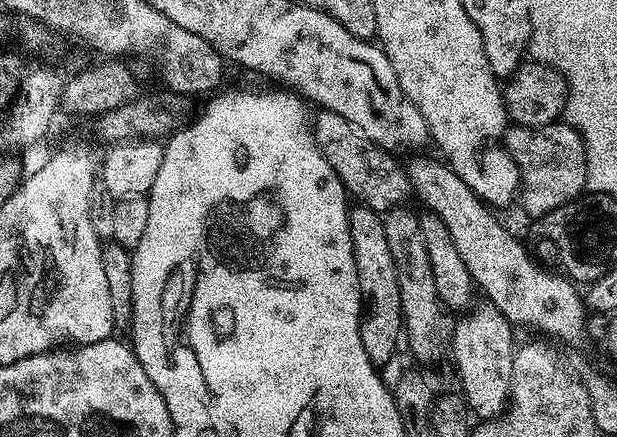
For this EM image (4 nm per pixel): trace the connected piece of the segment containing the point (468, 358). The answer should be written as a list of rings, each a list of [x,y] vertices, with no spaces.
[[[482,302],[473,312],[465,311],[461,320],[455,321],[452,329],[452,339],[450,341],[450,353],[456,359],[456,372],[460,375],[459,387],[462,395],[468,402],[469,408],[480,418],[491,418],[502,412],[509,403],[512,387],[510,378],[512,377],[512,363],[516,357],[517,341],[512,341],[514,325],[508,321],[500,311],[489,302]]]

